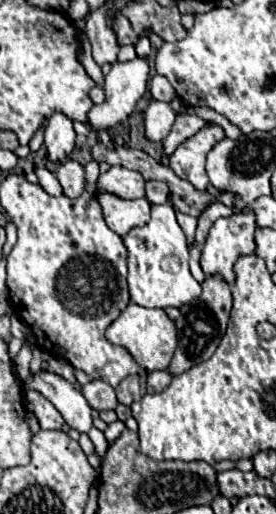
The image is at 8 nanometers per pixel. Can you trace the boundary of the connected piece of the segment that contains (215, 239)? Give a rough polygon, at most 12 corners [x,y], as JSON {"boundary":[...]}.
{"boundary":[[235,212],[211,226],[201,252],[205,276],[233,284],[239,256],[255,252],[255,216]]}

